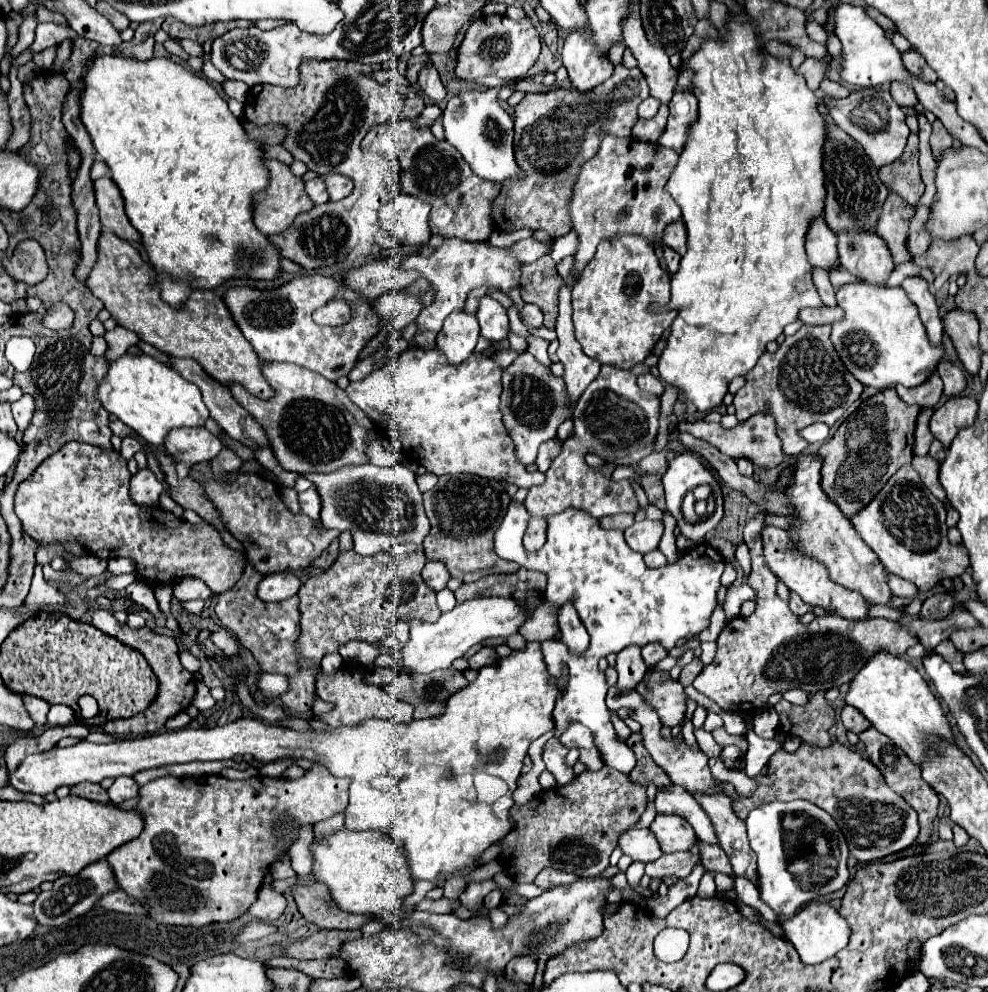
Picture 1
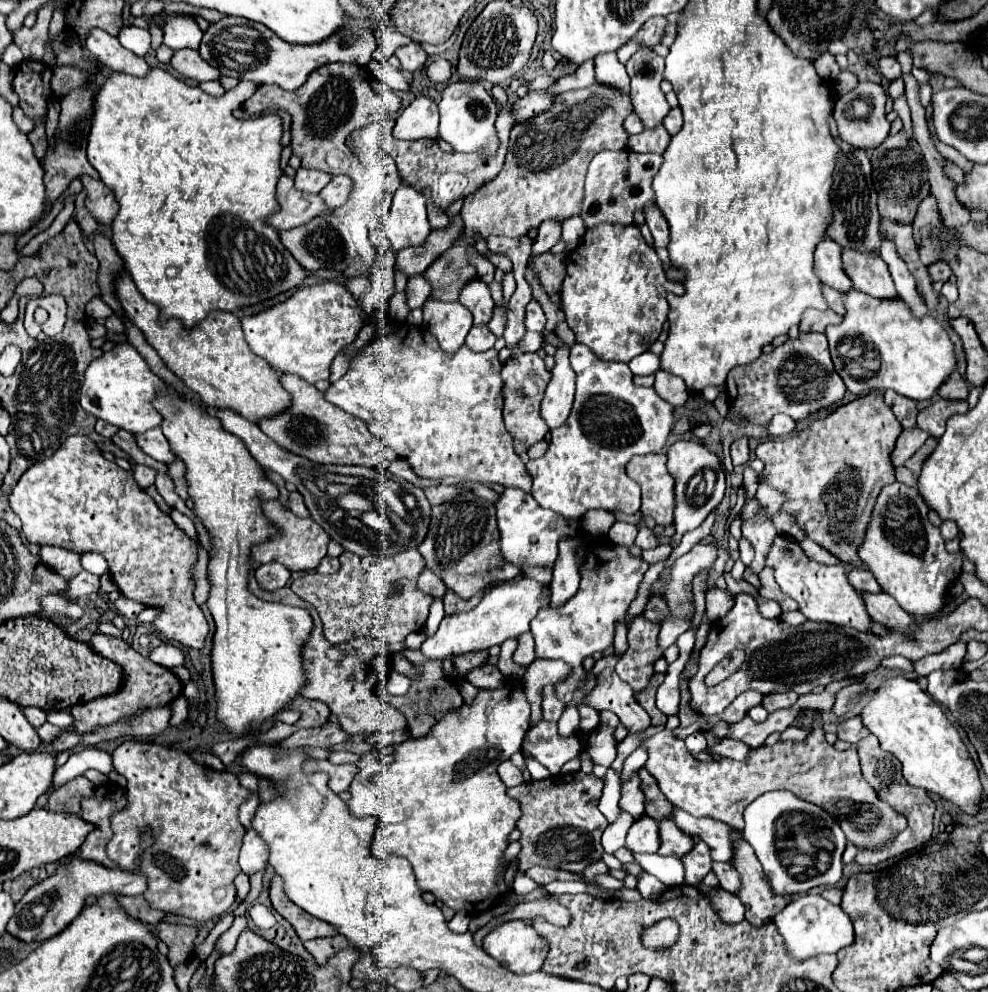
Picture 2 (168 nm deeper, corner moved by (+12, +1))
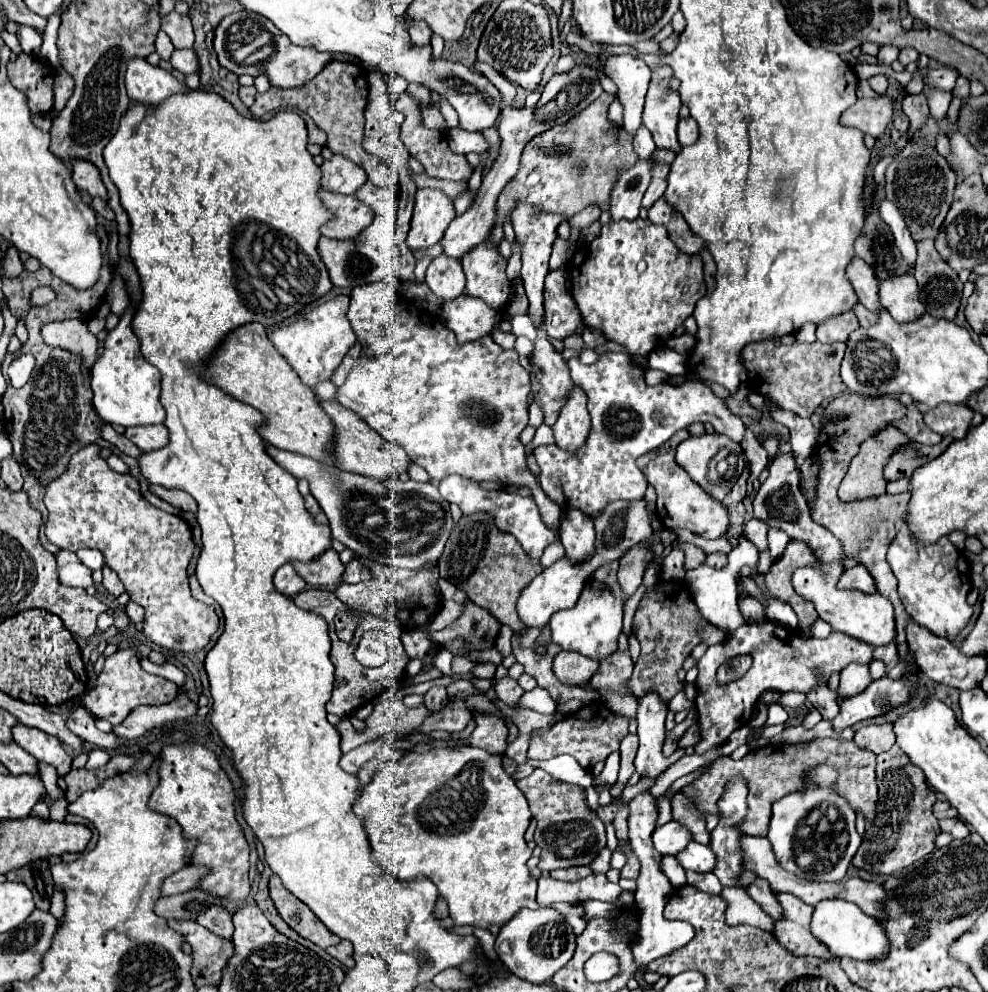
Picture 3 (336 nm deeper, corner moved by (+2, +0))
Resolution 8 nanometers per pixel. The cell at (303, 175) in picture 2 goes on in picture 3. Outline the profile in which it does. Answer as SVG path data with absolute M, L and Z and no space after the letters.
M334 155L330 161L324 161L320 165L322 169L322 181L320 187L326 191L336 191L344 195L354 195L360 185L366 183L366 173L346 157Z

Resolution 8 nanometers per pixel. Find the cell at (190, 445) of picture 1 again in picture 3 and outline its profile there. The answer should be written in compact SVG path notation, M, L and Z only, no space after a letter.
M146 425L146 427L128 427L124 433L130 441L134 441L142 451L156 451L168 445L168 429L164 425Z

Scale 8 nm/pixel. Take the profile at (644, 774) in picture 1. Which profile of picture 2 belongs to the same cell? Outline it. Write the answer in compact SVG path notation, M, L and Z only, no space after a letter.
M640 768L640 778L642 778L642 790L646 794L646 814L654 820L664 820L664 818L672 818L674 806L666 800L666 796L662 796L656 780L652 778L652 774L646 768Z

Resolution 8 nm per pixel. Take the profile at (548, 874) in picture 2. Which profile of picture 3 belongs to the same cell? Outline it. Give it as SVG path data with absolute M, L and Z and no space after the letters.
M568 867L568 869L554 869L550 871L550 877L558 879L558 881L578 881L584 879L592 873L590 867Z

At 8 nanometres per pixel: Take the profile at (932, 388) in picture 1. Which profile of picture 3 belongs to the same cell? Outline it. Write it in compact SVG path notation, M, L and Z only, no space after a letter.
M900 395L898 399L908 407L908 413L906 413L906 417L904 417L902 421L896 423L896 427L898 427L902 433L906 433L910 439L920 441L920 443L928 443L930 431L928 431L928 427L924 425L922 413L918 411L918 405L914 403L914 399L908 397L908 395Z

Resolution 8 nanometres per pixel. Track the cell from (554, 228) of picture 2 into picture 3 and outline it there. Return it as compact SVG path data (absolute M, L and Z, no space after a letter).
M588 205L586 209L574 213L574 215L568 219L568 221L570 221L570 229L582 231L582 229L590 227L598 217L600 217L600 209L598 209L596 205Z

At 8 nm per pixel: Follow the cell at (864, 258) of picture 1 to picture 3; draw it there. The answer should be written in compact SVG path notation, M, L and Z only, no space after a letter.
M896 275L888 279L878 279L880 303L892 317L900 323L920 317L926 309L918 299L918 285L912 275Z

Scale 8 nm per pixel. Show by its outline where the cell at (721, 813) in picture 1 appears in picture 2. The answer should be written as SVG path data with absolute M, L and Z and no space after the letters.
M732 834L734 838L734 850L736 860L734 868L742 876L742 888L738 892L738 898L746 906L746 920L752 926L764 926L774 920L778 912L782 912L790 904L790 896L776 894L764 876L764 870L754 856L754 850L746 840L740 838L740 834Z

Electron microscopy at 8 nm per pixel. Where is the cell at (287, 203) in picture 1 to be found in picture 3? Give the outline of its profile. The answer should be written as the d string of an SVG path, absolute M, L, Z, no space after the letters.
M320 189L318 197L322 205L332 213L332 221L320 227L320 233L324 237L352 239L372 221L372 211L352 195L340 195Z

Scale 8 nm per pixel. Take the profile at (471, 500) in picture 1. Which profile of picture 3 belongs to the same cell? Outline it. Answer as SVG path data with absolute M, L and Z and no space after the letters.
M476 513L468 517L462 515L460 521L454 523L438 567L440 577L452 581L468 595L470 601L488 609L502 625L510 625L516 633L524 633L526 627L518 621L514 605L522 587L528 585L542 571L542 567L538 559L524 553L512 535L496 529L490 513Z

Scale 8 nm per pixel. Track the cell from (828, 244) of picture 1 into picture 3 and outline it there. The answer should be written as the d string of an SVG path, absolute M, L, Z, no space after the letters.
M854 257L848 263L846 277L854 287L854 293L856 293L858 301L866 309L870 309L870 311L882 309L882 305L878 301L878 281L876 281L876 275L874 275L874 271L868 263L864 263L860 257Z

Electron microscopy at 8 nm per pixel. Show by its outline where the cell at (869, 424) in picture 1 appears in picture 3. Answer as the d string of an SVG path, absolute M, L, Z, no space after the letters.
M856 393L850 395L842 395L834 401L830 401L824 407L826 415L844 415L844 419L836 419L836 421L828 421L826 425L822 425L820 429L820 437L818 443L812 451L812 457L820 463L820 471L818 471L818 481L816 481L816 497L810 501L810 515L816 523L824 525L840 543L844 549L844 555L866 565L866 569L870 571L870 575L876 581L876 589L888 597L894 605L896 611L896 643L898 643L898 653L902 659L912 659L910 649L906 645L906 635L904 635L904 627L908 621L908 613L904 611L902 601L898 599L896 593L896 577L892 575L888 563L886 563L886 551L888 545L892 543L896 529L894 523L906 513L908 507L908 493L898 493L898 495L882 495L882 497L864 497L864 499L856 499L856 501L840 501L836 491L838 485L850 465L850 459L858 453L862 441L866 441L868 437L874 437L876 433L880 433L882 429L886 429L888 425L892 425L894 421L900 421L900 417L906 415L906 407L896 399L896 397L860 397Z

